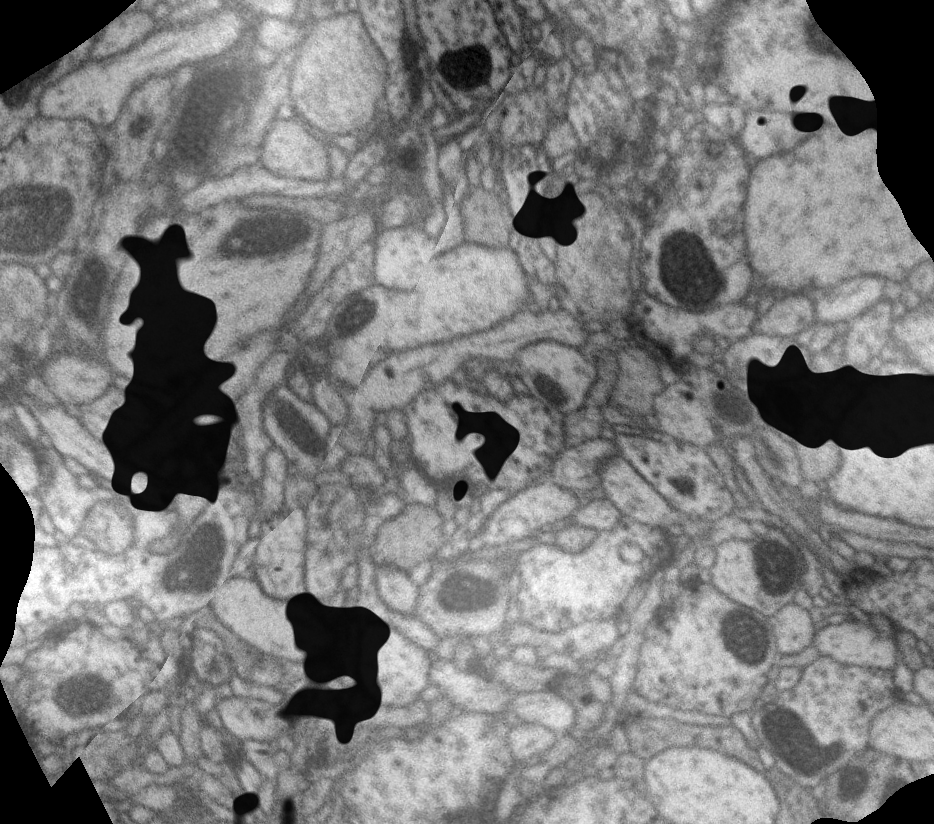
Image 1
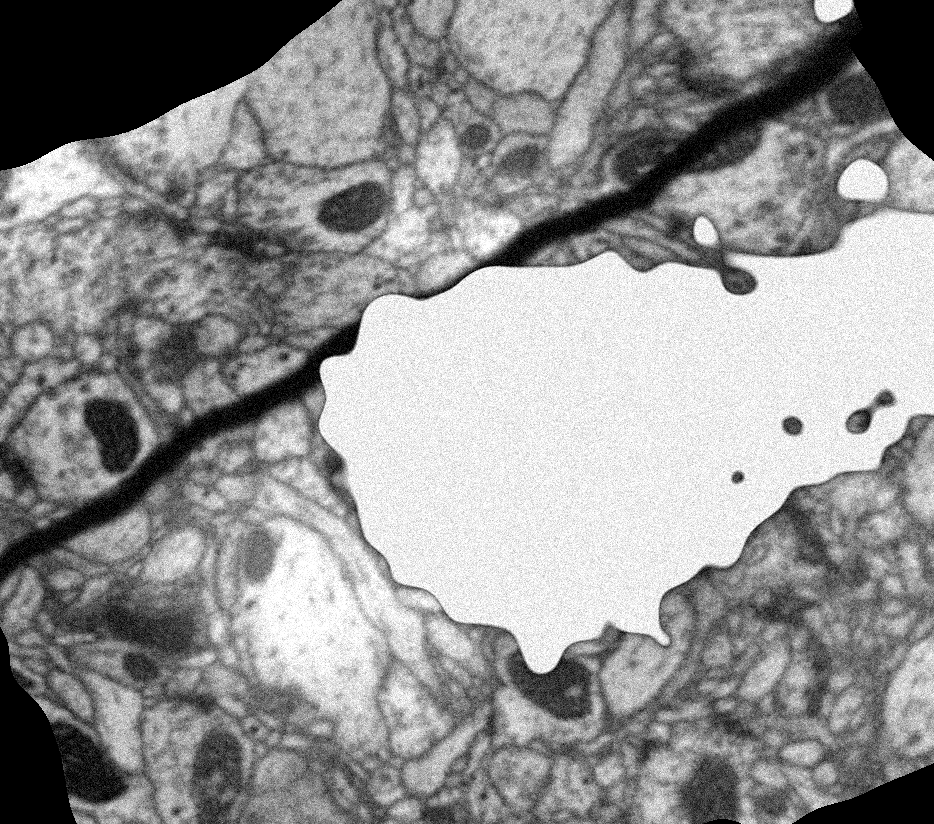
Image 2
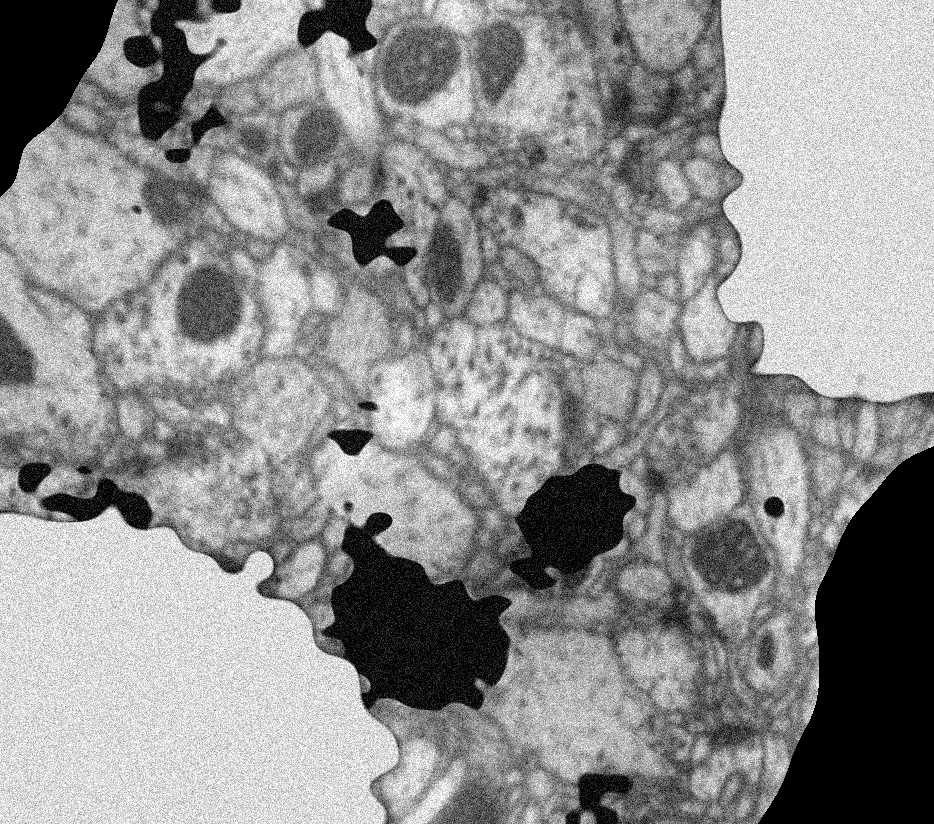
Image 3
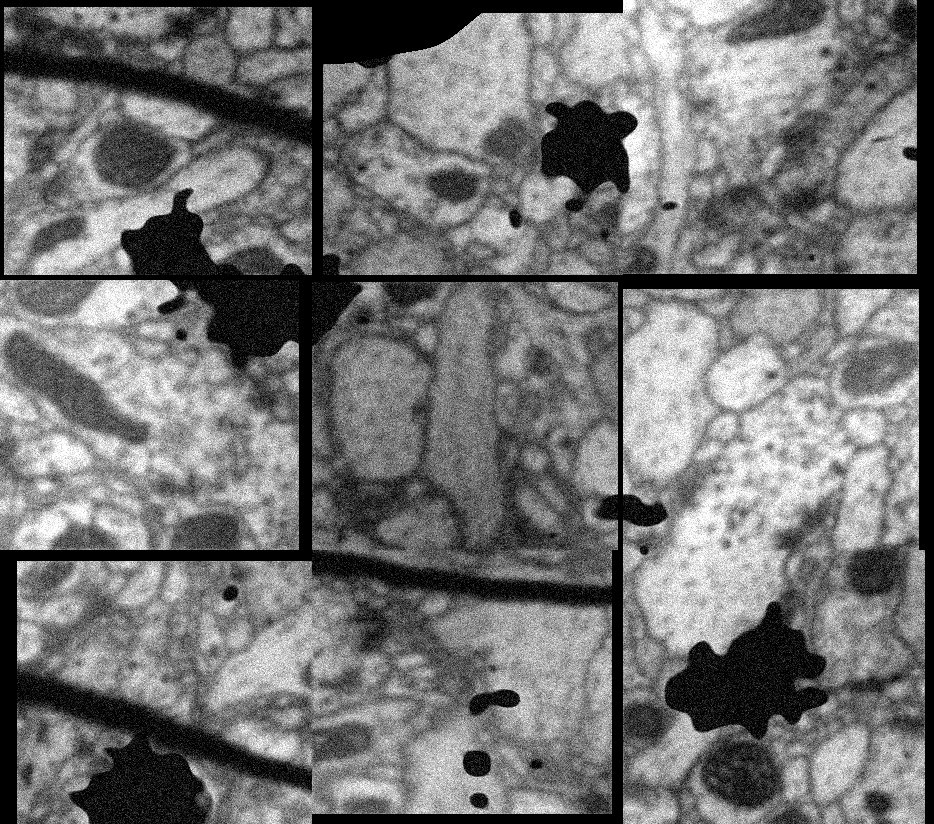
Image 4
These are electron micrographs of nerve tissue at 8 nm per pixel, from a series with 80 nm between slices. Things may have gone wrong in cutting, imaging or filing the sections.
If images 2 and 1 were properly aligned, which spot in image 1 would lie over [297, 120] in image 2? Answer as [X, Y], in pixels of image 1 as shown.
[795, 184]

